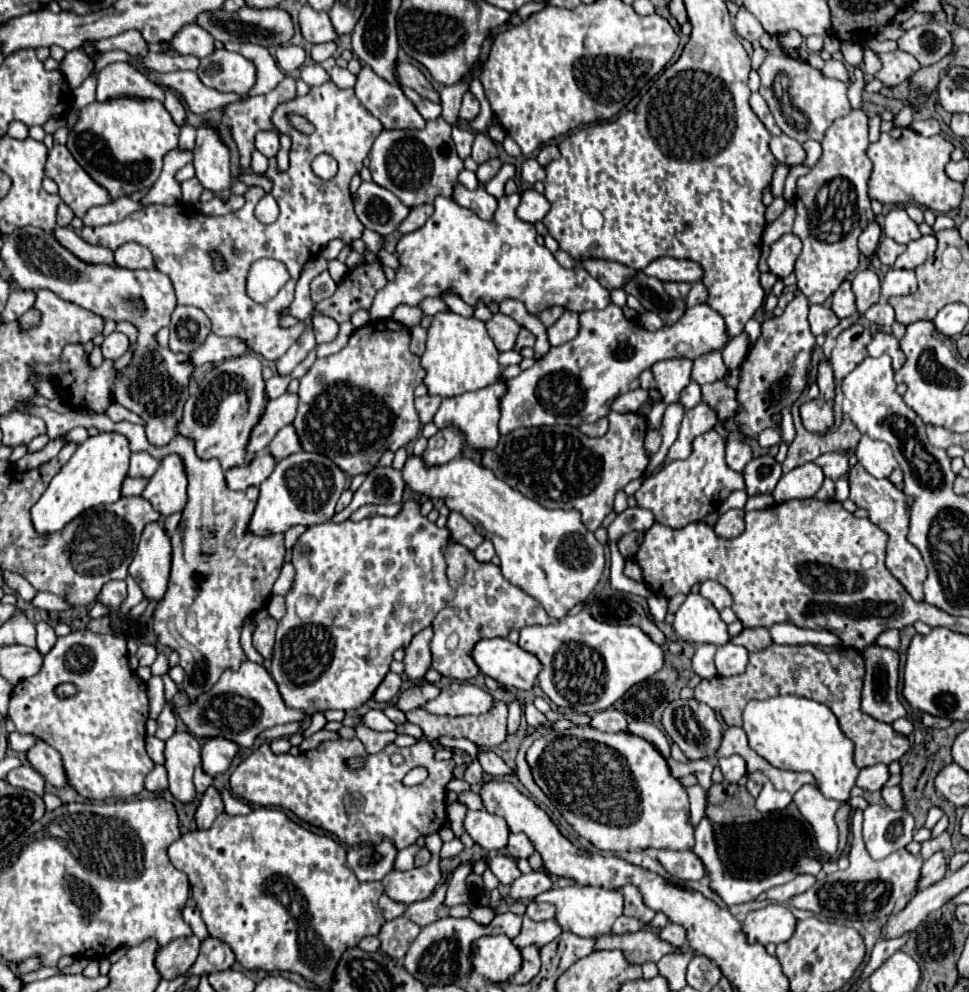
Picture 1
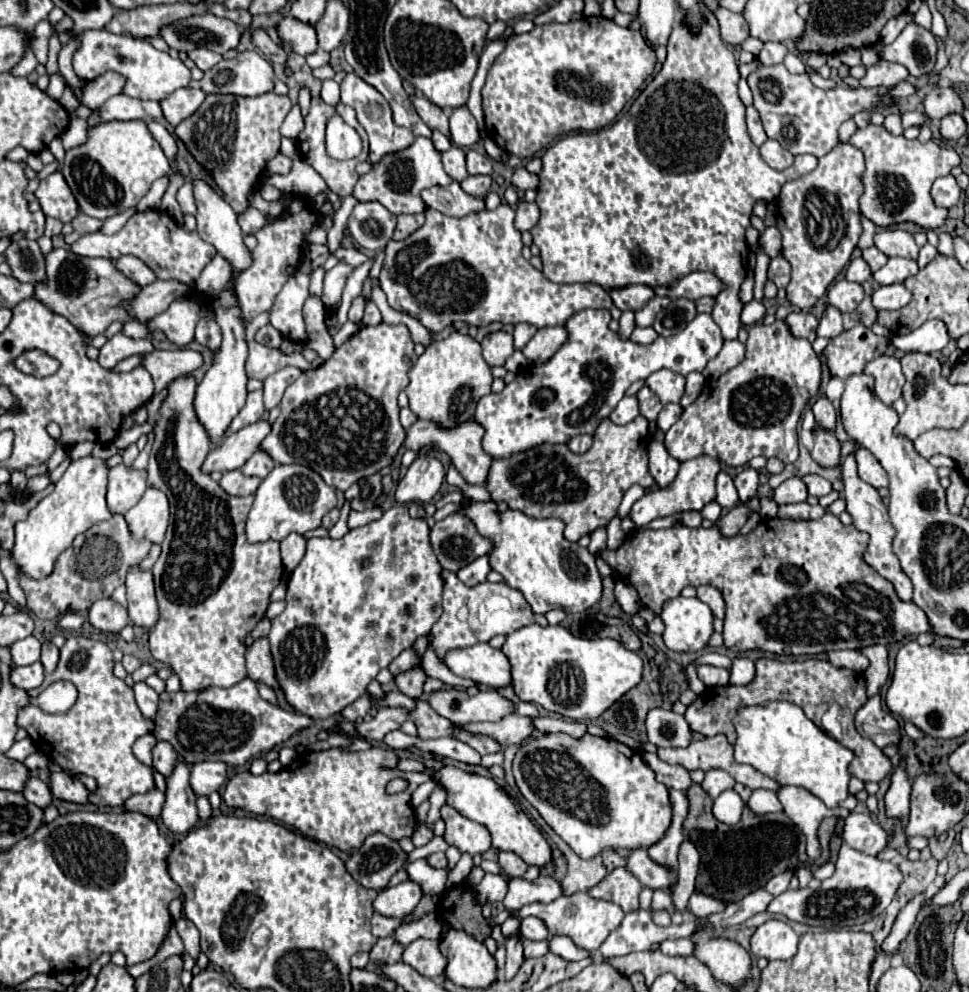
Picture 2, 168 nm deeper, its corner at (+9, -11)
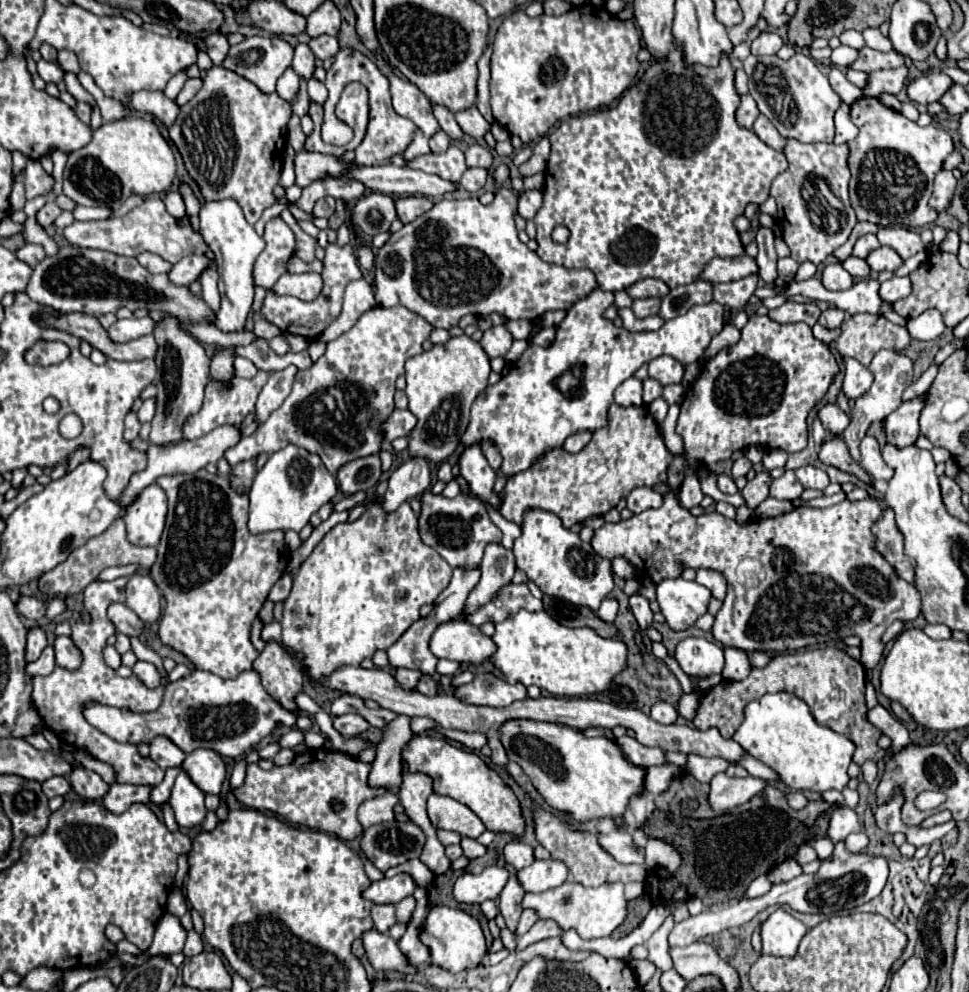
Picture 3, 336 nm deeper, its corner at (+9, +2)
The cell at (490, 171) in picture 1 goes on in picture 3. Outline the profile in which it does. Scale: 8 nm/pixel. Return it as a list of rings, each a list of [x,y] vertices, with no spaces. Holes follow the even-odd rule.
[[[482,167],[466,169],[466,173],[464,173],[462,179],[460,179],[460,187],[464,187],[464,189],[470,191],[470,193],[476,193],[476,191],[480,191],[480,189],[484,187],[486,177],[488,177],[488,171],[482,169]]]

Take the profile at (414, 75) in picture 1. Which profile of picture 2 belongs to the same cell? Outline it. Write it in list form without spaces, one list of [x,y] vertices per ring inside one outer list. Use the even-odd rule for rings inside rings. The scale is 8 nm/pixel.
[[[412,96],[412,104],[416,108],[416,112],[420,114],[420,118],[426,122],[428,128],[438,130],[442,134],[446,134],[450,138],[450,130],[448,130],[448,116],[434,106],[430,100],[426,100],[424,96]]]

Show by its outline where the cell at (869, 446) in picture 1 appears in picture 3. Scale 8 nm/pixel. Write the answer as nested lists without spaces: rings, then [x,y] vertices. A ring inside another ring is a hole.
[[[864,437],[860,443],[860,453],[862,453],[862,469],[874,479],[874,481],[890,481],[892,469],[884,463],[880,455],[880,445],[874,437]]]

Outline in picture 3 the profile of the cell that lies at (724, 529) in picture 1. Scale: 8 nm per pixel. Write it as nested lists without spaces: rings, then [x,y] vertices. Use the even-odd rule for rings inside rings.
[[[760,471],[752,481],[748,481],[746,487],[740,491],[746,501],[746,507],[754,511],[764,499],[768,499],[768,487],[770,487],[770,477],[766,471]]]

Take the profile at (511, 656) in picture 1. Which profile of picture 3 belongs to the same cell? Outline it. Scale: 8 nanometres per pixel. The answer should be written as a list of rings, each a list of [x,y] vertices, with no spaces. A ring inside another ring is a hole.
[[[446,621],[434,631],[430,651],[438,659],[480,665],[496,653],[496,645],[478,627],[466,621]]]

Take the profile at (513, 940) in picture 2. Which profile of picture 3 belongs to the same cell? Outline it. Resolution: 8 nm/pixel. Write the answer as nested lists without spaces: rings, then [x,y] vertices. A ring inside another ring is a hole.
[[[512,875],[506,883],[506,887],[502,889],[500,893],[500,913],[506,921],[506,927],[516,933],[516,927],[518,927],[518,921],[520,921],[520,915],[522,915],[522,897],[524,897],[524,889],[518,885],[518,879]]]

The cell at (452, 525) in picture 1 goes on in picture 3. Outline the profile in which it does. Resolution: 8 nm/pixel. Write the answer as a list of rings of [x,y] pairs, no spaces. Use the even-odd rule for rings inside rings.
[[[426,491],[422,495],[422,513],[420,513],[420,537],[426,545],[438,551],[452,567],[476,567],[482,561],[484,547],[492,541],[500,541],[500,529],[490,521],[484,505],[470,495],[458,495],[454,499],[446,499],[442,495],[432,495]]]

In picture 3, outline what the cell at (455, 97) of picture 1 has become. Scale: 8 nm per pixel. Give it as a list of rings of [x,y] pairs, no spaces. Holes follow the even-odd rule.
[[[442,129],[430,137],[430,149],[432,149],[432,153],[442,153],[442,151],[448,149],[448,145],[450,145],[450,137]]]

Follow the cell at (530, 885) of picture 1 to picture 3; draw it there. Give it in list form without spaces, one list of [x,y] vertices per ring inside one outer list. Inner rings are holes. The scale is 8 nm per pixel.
[[[534,861],[532,865],[516,871],[516,877],[524,891],[540,893],[562,885],[568,879],[568,867],[562,861]]]

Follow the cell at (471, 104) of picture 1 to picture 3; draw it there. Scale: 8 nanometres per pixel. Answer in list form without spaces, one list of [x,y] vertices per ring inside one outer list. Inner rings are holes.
[[[472,105],[472,107],[464,109],[464,111],[458,111],[458,113],[456,113],[456,121],[458,121],[460,129],[462,129],[466,135],[474,137],[474,139],[484,137],[484,133],[490,131],[490,125],[488,125],[486,119],[480,115],[480,111],[476,109],[476,105]]]

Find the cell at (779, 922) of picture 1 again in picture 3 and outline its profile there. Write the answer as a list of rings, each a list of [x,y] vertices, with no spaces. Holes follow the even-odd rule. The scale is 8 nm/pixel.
[[[778,907],[760,929],[762,953],[776,957],[792,957],[798,951],[800,939],[806,935],[806,925]]]

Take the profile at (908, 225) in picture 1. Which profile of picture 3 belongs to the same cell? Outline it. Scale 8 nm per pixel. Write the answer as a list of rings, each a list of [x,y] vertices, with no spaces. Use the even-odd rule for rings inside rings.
[[[880,227],[876,237],[882,245],[896,249],[896,253],[902,259],[908,259],[908,257],[916,255],[918,251],[924,251],[924,247],[926,247],[920,239],[920,233],[910,227]]]

